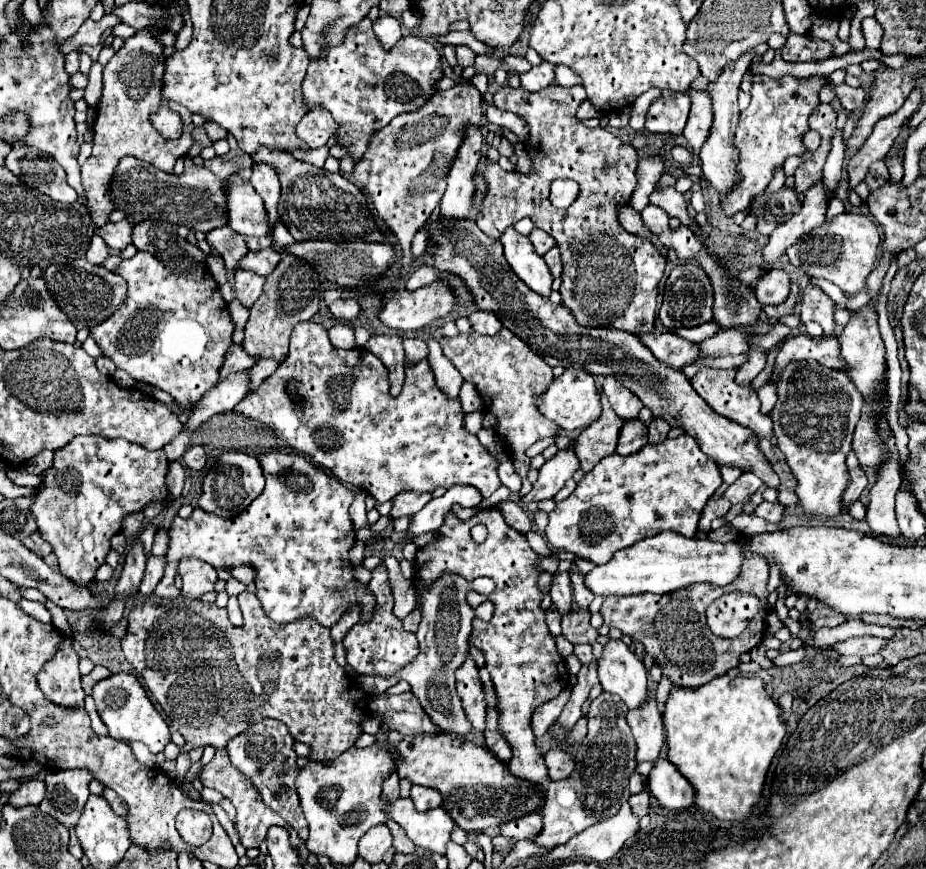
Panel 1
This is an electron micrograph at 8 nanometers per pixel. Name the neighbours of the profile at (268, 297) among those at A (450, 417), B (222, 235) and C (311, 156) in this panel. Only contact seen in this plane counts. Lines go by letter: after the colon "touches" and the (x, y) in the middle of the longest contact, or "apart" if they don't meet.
A: touches (289, 338)
B: apart
C: apart

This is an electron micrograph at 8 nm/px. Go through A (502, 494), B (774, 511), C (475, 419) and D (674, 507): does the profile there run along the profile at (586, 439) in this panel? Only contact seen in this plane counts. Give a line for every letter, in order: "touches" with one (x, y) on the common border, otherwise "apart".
A: apart
B: apart
C: apart
D: touches (600, 461)

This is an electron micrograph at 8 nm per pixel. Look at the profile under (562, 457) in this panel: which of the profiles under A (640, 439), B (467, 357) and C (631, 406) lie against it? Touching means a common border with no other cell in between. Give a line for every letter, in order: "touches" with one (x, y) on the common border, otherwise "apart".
A: apart
B: touches (528, 493)
C: apart

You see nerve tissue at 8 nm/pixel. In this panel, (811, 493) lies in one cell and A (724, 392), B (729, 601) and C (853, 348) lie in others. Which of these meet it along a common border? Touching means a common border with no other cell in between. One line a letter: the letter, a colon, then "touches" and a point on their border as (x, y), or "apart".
A: touches (783, 458)
B: apart
C: touches (853, 384)

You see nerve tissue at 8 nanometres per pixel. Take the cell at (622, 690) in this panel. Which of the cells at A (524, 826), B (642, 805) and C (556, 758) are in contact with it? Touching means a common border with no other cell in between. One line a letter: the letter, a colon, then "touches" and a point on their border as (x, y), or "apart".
A: apart
B: apart
C: apart

